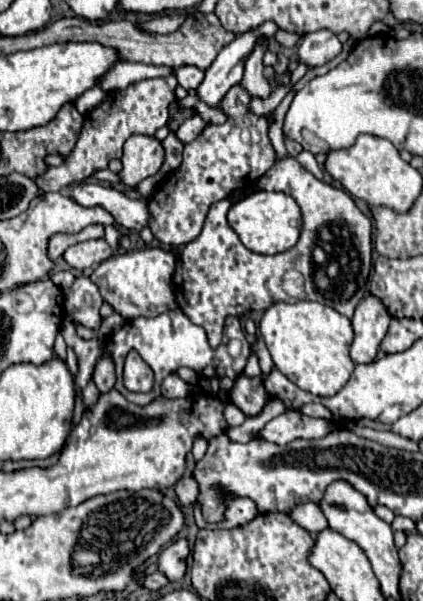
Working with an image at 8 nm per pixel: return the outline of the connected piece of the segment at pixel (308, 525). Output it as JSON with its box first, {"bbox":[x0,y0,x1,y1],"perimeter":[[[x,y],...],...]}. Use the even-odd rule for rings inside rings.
{"bbox":[290,502,328,534],"perimeter":[[[302,502],[302,504],[294,506],[290,510],[290,518],[298,526],[302,526],[304,530],[308,530],[310,534],[318,534],[320,530],[324,530],[328,526],[328,522],[326,522],[320,506],[314,504],[314,502]]]}

